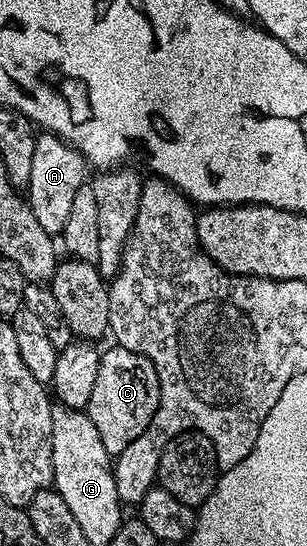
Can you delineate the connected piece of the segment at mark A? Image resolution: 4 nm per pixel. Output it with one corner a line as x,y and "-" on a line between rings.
42,131
38,135
35,155
31,158
31,178
27,185
27,199
35,212
35,218
49,235
59,236
65,229
75,194
79,191
79,186
87,182
85,168
87,169
87,161
79,149
73,148
66,140
51,132

